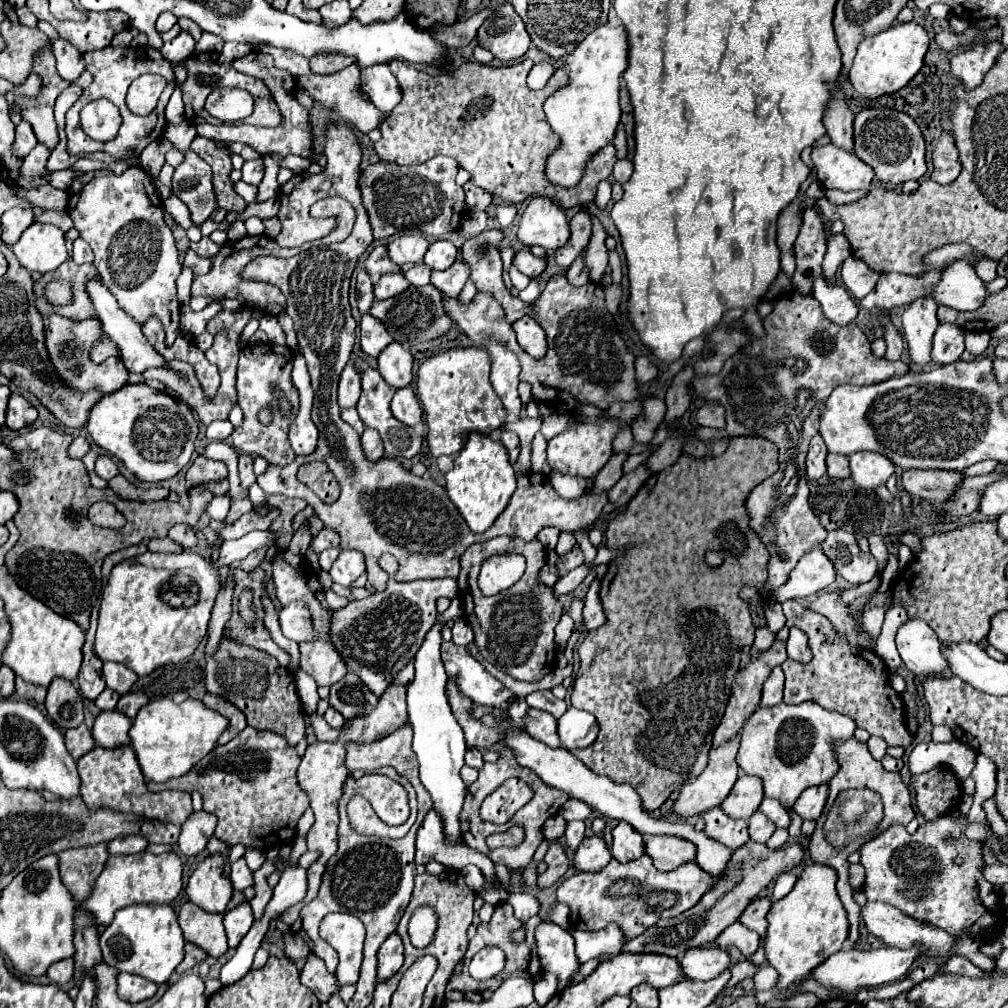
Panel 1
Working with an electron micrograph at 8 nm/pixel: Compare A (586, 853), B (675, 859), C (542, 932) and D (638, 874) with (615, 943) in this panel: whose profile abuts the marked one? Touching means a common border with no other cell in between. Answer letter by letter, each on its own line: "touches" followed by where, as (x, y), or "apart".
A: apart
B: apart
C: touches (575, 946)
D: touches (602, 929)

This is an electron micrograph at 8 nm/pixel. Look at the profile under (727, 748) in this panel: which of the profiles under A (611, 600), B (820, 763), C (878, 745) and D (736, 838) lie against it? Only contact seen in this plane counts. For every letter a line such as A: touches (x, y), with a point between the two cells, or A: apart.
A: touches (700, 772)
B: touches (737, 750)
C: apart
D: touches (710, 809)

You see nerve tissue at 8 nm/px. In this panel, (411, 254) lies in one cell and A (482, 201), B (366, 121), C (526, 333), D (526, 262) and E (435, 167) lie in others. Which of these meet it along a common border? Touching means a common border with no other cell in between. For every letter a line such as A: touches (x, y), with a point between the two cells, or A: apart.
A: apart
B: apart
C: apart
D: apart
E: touches (412, 232)

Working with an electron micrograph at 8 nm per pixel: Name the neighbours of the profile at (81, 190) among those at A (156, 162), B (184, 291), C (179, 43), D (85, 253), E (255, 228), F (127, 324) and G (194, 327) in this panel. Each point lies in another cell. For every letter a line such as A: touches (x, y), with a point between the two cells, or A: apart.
A: touches (147, 171)
B: touches (176, 288)
C: apart
D: touches (89, 246)
E: apart
F: touches (117, 301)
G: touches (179, 320)

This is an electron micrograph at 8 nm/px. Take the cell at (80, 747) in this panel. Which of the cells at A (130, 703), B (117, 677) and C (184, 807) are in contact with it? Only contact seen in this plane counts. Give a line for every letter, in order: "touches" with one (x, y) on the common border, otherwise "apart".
A: apart
B: apart
C: touches (86, 752)

